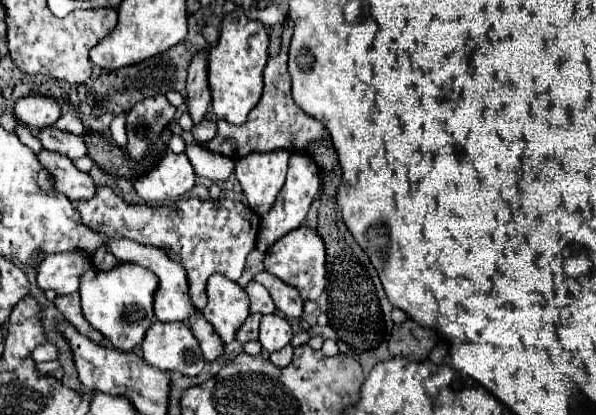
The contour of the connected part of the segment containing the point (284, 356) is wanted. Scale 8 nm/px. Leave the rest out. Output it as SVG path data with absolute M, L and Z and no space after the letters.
M286 345L284 349L280 349L280 351L272 353L272 355L270 355L270 361L272 361L274 365L286 367L286 365L292 361L292 351L294 351L294 347L292 347L292 345Z

